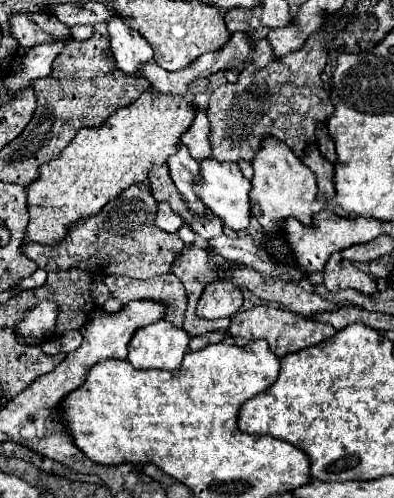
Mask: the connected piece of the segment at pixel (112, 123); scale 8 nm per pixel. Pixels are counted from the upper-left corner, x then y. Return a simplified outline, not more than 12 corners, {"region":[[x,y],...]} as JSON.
{"region":[[145,91],[81,129],[29,185],[25,241],[57,245],[71,223],[149,181],[205,239],[167,157],[193,101]]}

